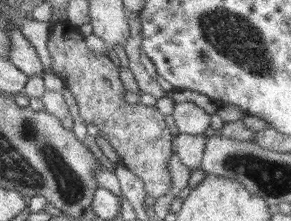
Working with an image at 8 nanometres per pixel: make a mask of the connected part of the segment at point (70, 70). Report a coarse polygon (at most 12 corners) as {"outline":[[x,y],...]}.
{"outline":[[52,24],[51,68],[84,124],[156,200],[171,188],[175,133],[155,106],[123,99],[111,56]]}

